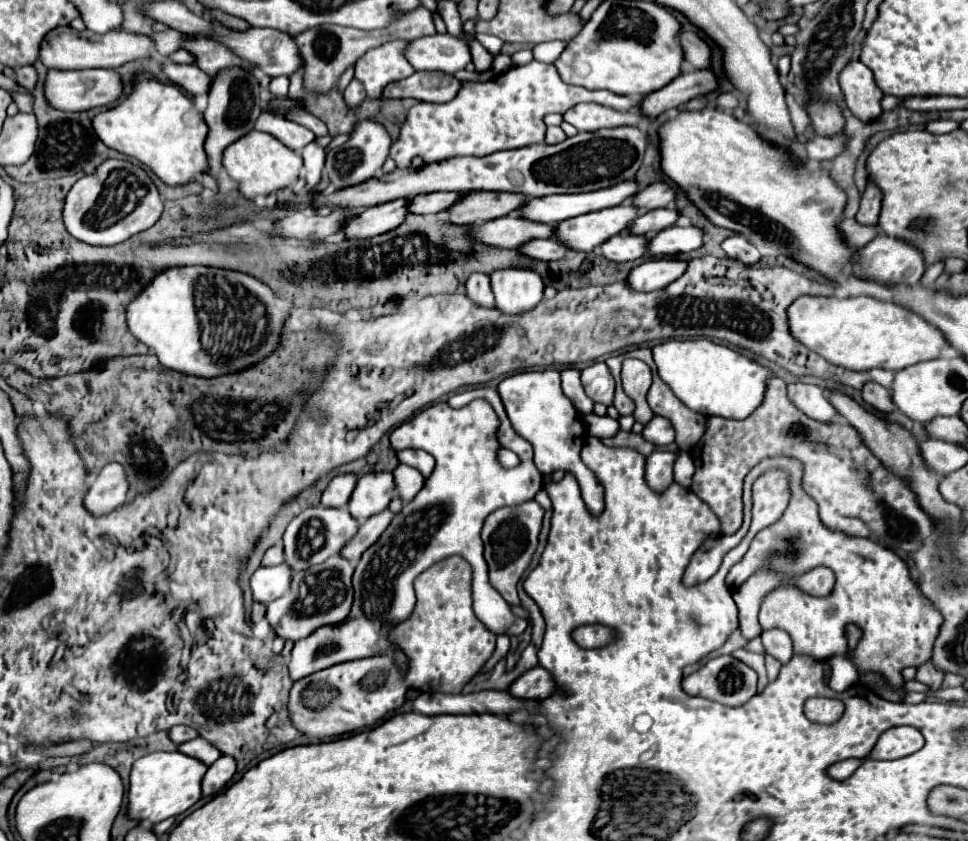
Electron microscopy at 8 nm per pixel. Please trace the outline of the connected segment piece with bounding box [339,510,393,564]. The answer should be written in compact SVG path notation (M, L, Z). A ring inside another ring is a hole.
M383 510L381 514L375 514L375 516L371 516L369 520L365 520L365 522L359 526L357 534L343 546L343 550L339 552L339 556L349 558L349 562L357 564L359 558L361 558L361 554L363 554L371 544L377 542L377 538L379 538L379 536L383 534L383 530L391 524L391 520L393 520L393 514L391 514L389 510Z

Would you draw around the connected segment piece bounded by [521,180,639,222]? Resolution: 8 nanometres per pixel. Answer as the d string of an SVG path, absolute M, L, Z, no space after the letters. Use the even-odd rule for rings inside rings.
M629 180L589 194L531 198L521 208L521 216L537 222L563 222L567 218L575 218L581 214L623 204L627 198L633 198L637 192L639 192L639 184L635 180Z

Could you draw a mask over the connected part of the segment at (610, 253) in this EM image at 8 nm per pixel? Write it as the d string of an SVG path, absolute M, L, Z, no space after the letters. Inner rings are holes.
M617 234L601 246L601 254L607 260L613 262L627 262L627 260L637 260L647 252L649 246L649 236L639 236L639 234Z

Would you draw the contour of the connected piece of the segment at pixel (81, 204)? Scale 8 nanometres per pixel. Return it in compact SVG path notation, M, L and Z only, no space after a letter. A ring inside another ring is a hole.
M105 160L93 174L83 176L67 194L63 220L69 234L99 246L113 246L151 228L163 212L157 186L149 174L127 160Z

